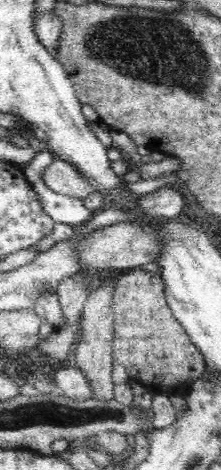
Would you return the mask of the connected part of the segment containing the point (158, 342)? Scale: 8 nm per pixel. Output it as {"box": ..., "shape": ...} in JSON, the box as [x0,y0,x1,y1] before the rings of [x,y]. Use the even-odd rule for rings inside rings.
{"box":[113,268,205,391],"shape":[[[139,268],[131,269],[130,272],[116,279],[113,290],[113,361],[120,363],[126,368],[130,381],[137,381],[147,391],[175,391],[189,386],[194,379],[201,377],[205,369],[205,358],[201,350],[191,342],[189,334],[180,321],[171,316],[171,310],[165,298],[165,284],[161,274],[153,274]]]}

